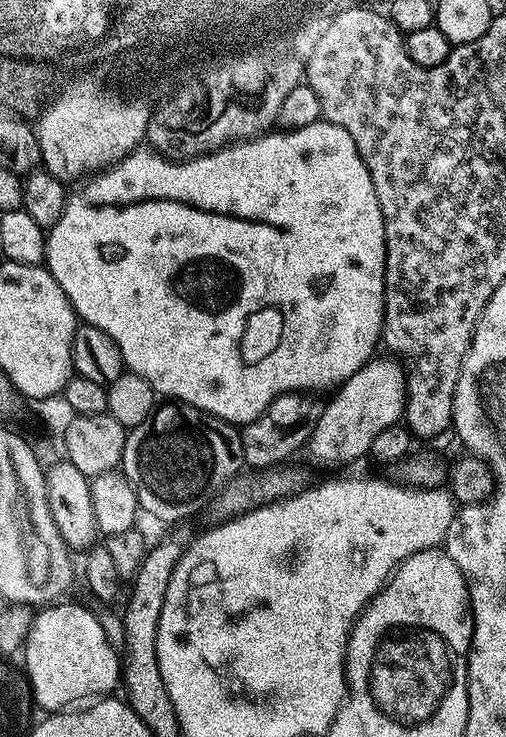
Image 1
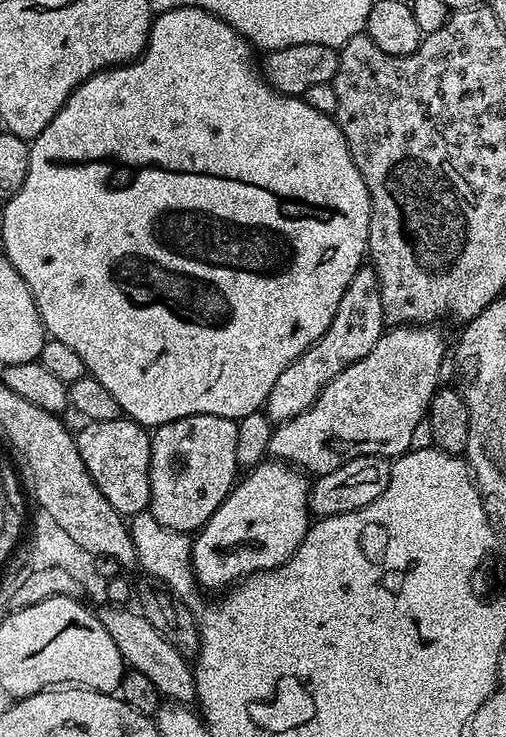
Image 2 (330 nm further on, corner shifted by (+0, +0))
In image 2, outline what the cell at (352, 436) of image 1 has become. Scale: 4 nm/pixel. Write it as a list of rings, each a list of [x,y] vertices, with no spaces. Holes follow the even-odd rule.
[[[275,458],[265,459],[247,473],[248,476],[239,481],[228,493],[228,497],[214,510],[214,514],[206,521],[204,527],[195,533],[192,542],[192,570],[196,573],[196,582],[201,589],[227,589],[245,576],[253,576],[256,572],[269,572],[272,568],[282,566],[300,549],[304,535],[310,527],[310,509],[308,493],[310,480],[301,473]]]

